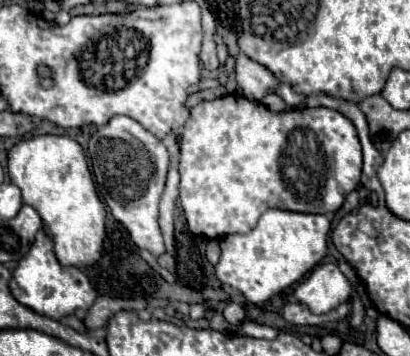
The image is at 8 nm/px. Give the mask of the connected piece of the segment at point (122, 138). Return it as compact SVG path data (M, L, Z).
M114 116L106 126L92 134L88 152L92 158L98 192L112 216L128 230L138 250L148 250L156 258L162 256L164 240L158 228L158 202L164 192L168 172L166 146L130 116Z

